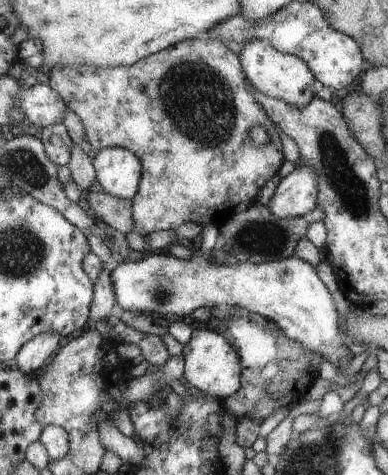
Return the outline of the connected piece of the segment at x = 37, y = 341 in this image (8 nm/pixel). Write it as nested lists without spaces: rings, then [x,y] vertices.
[[[46,332],[32,338],[17,354],[17,366],[26,374],[34,375],[36,370],[43,369],[61,349],[60,337],[62,332]]]

